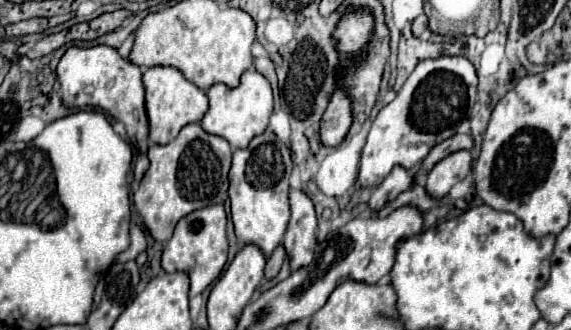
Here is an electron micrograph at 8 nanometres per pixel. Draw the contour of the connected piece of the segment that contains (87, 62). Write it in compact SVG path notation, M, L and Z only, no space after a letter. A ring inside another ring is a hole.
M97 44L89 48L71 46L65 50L65 54L57 64L57 80L61 84L65 106L69 108L95 106L109 112L115 120L125 124L129 142L135 152L134 178L141 181L150 165L147 157L149 130L147 130L147 116L145 116L145 90L141 82L141 68L121 58L115 48L105 44ZM85 92L93 92L93 94L85 94Z

